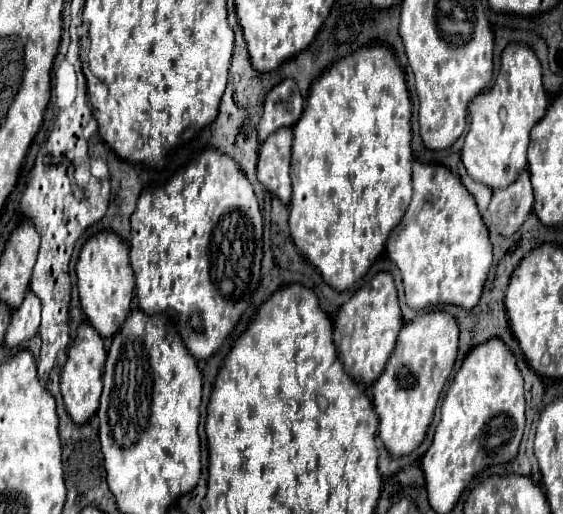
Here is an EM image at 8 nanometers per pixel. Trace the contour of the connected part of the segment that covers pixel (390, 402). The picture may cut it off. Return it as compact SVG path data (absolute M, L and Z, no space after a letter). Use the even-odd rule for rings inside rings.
M444 311L422 315L402 327L384 373L372 385L372 401L380 419L378 433L390 457L408 455L424 441L444 383L452 373L456 349L458 325Z

